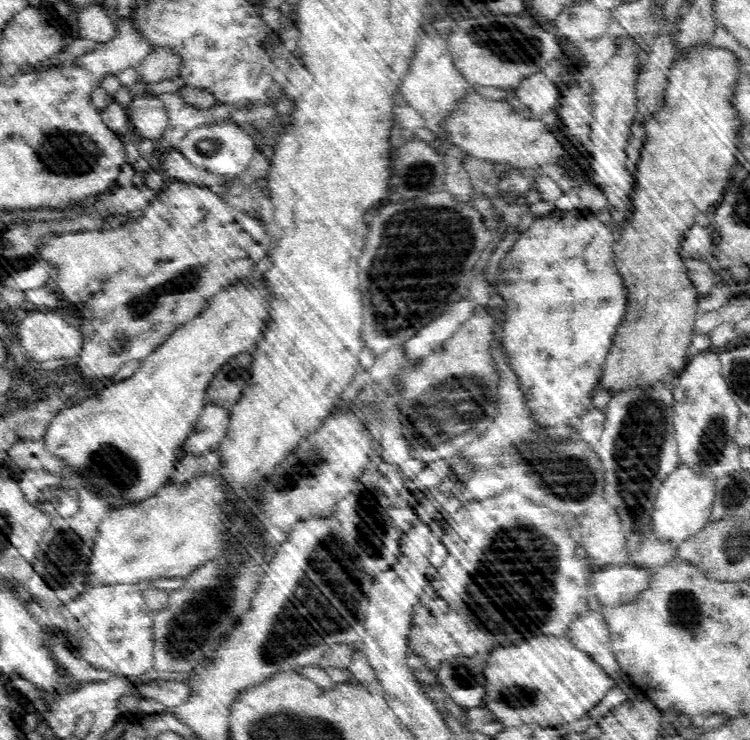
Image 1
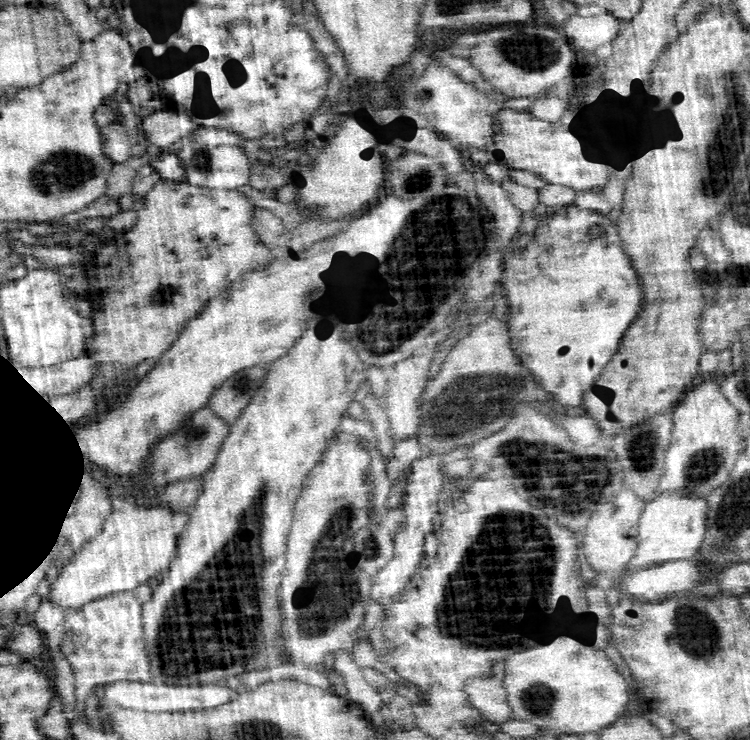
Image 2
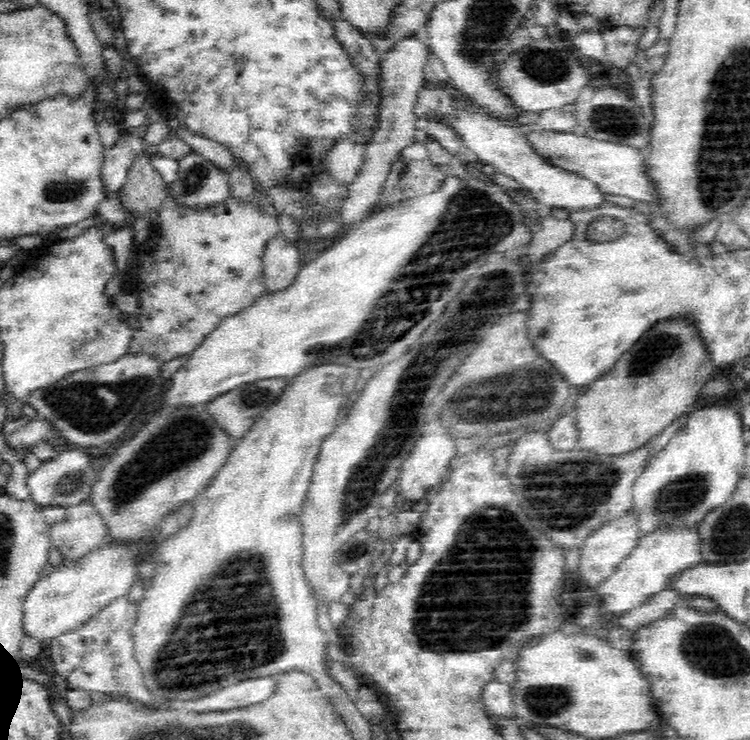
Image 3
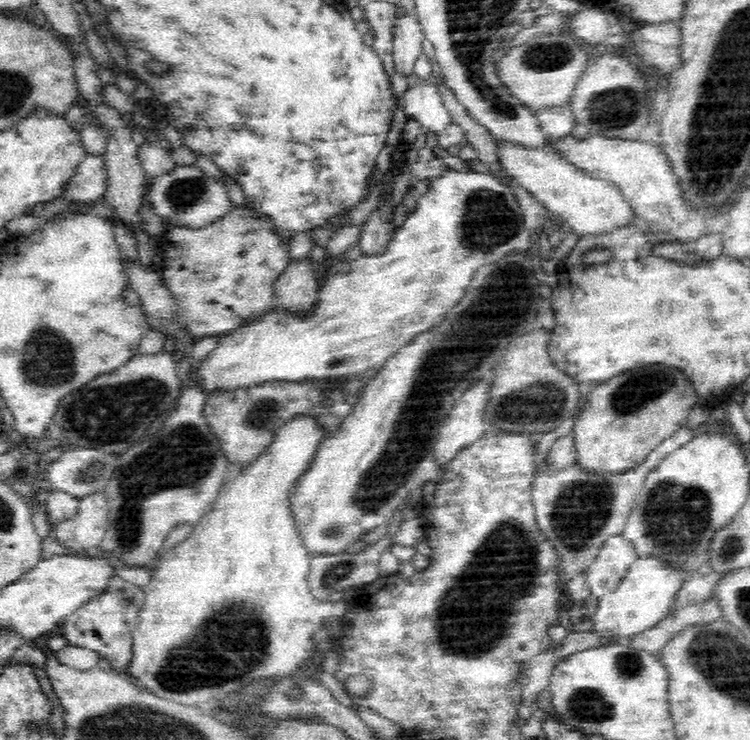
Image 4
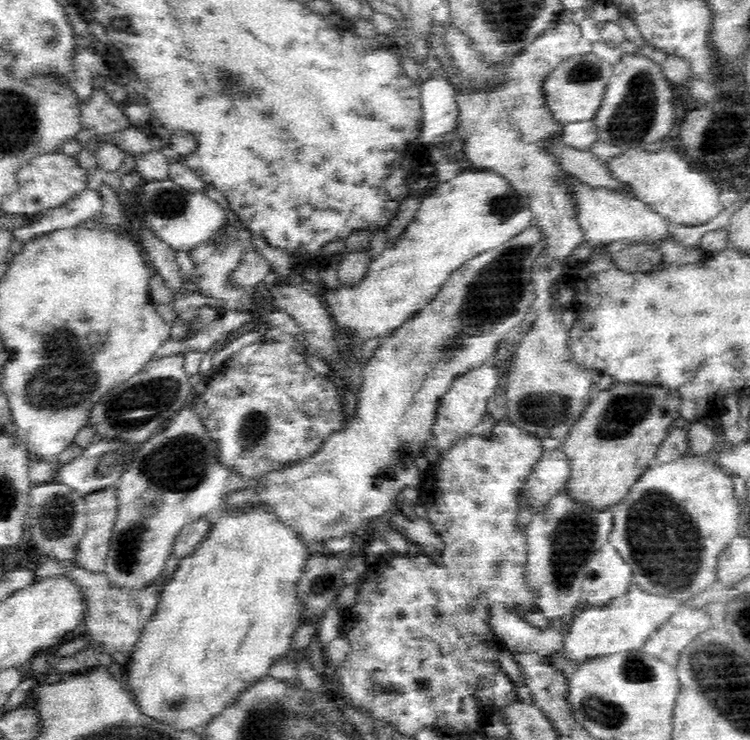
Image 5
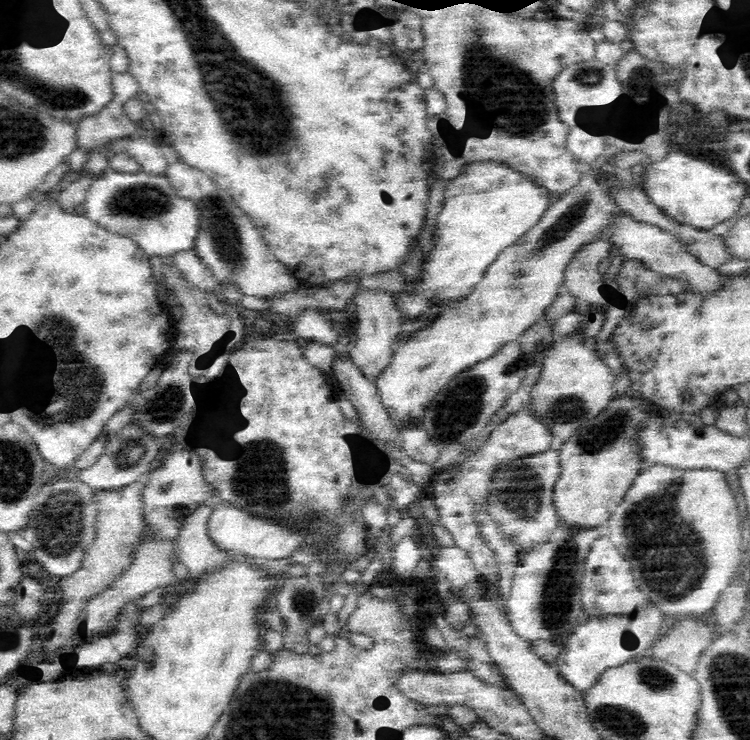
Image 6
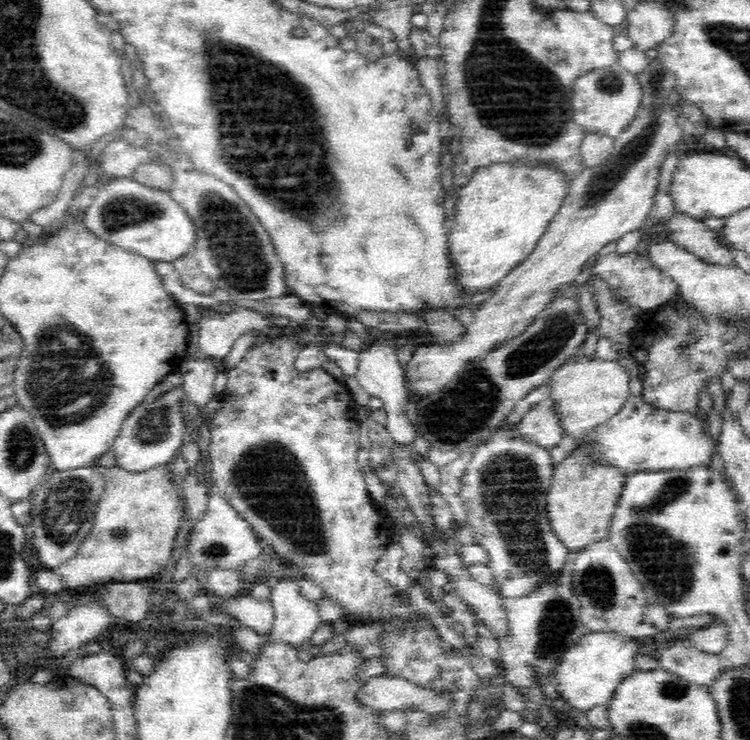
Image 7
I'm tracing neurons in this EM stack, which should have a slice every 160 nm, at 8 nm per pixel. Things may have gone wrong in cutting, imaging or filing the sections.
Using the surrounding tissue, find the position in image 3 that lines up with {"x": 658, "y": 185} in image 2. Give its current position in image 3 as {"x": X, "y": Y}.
{"x": 668, "y": 180}

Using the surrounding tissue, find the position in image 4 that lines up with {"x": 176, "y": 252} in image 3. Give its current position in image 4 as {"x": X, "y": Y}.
{"x": 172, "y": 247}

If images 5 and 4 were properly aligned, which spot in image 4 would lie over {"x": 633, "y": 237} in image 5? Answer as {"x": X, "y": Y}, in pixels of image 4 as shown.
{"x": 631, "y": 243}

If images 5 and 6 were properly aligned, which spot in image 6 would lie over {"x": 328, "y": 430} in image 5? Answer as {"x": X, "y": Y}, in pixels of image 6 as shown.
{"x": 329, "y": 442}

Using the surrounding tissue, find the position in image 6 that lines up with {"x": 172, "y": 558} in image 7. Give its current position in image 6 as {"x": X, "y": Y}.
{"x": 170, "y": 565}

